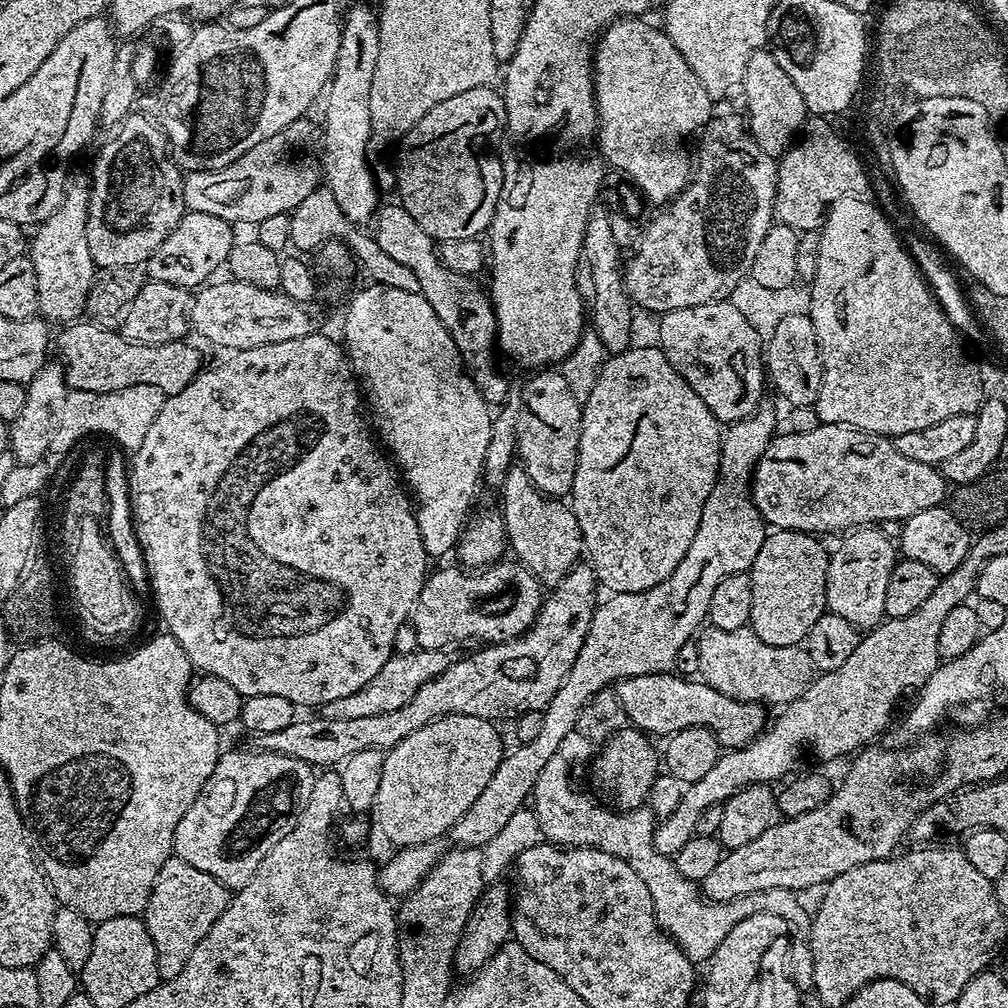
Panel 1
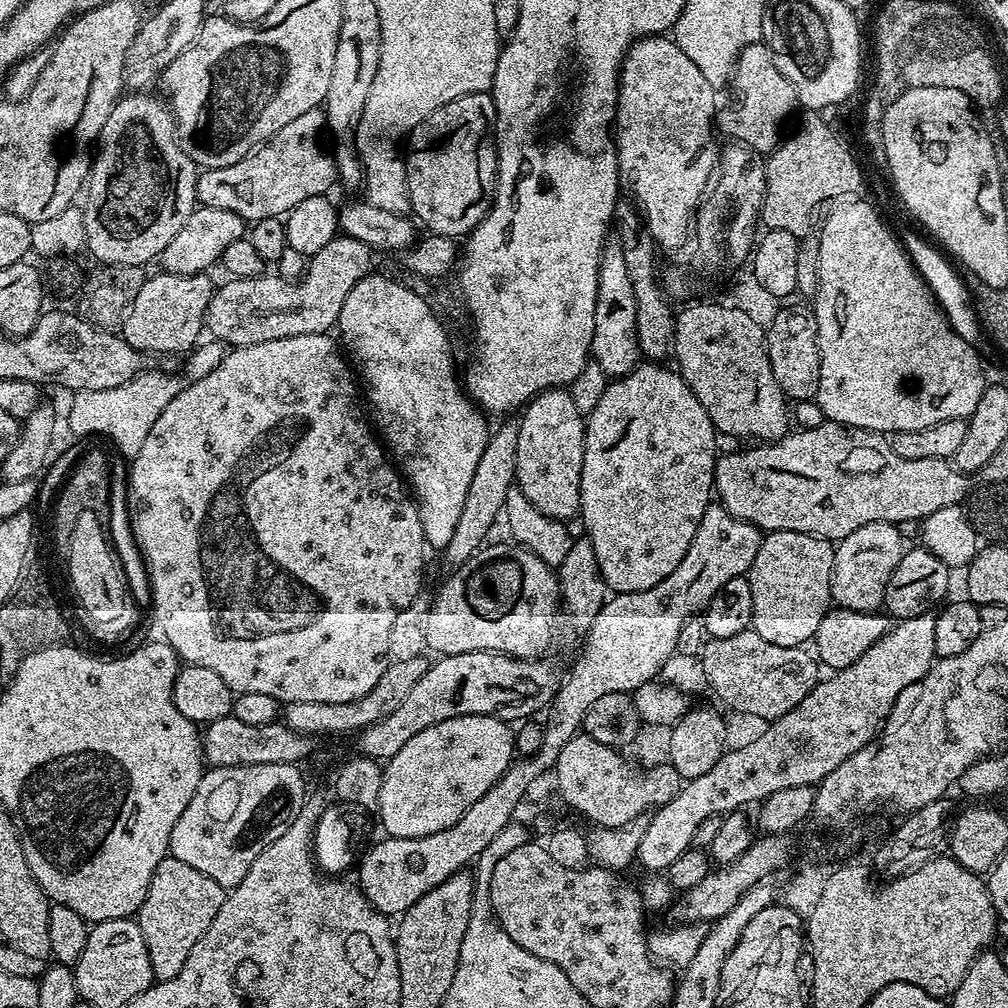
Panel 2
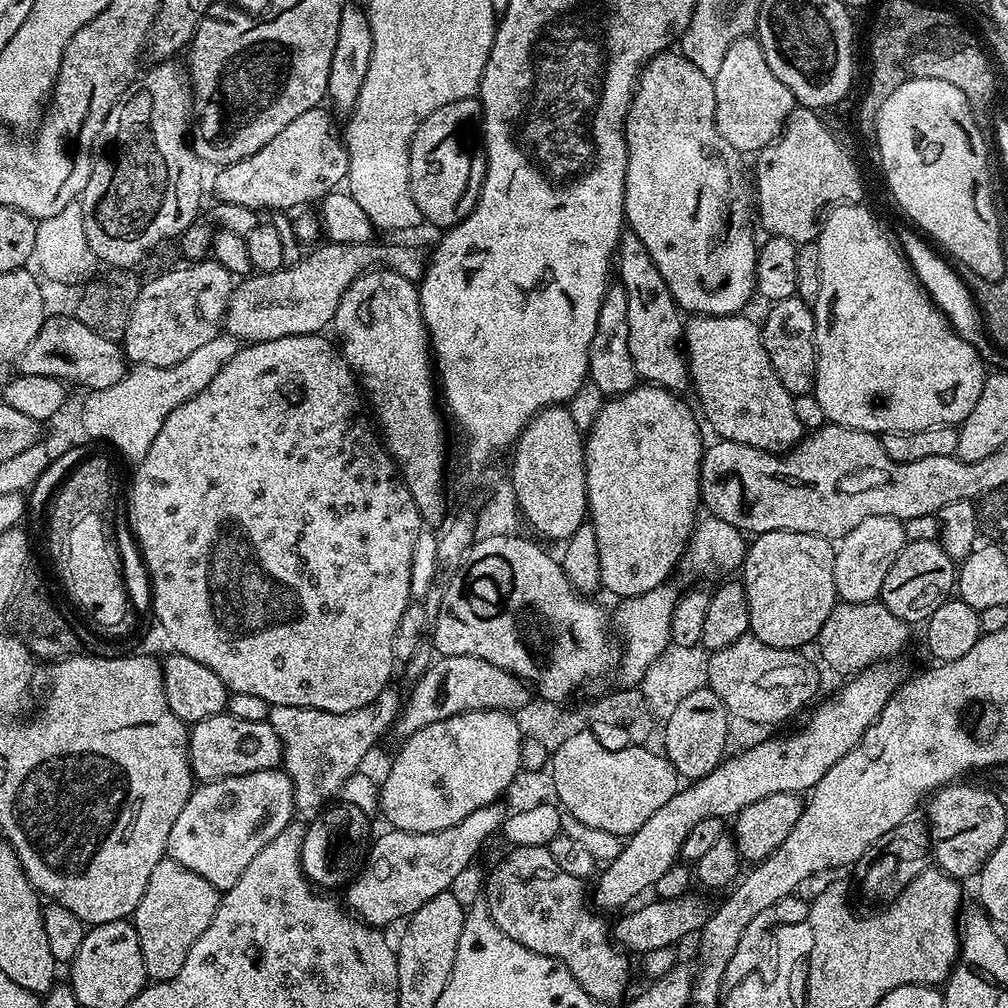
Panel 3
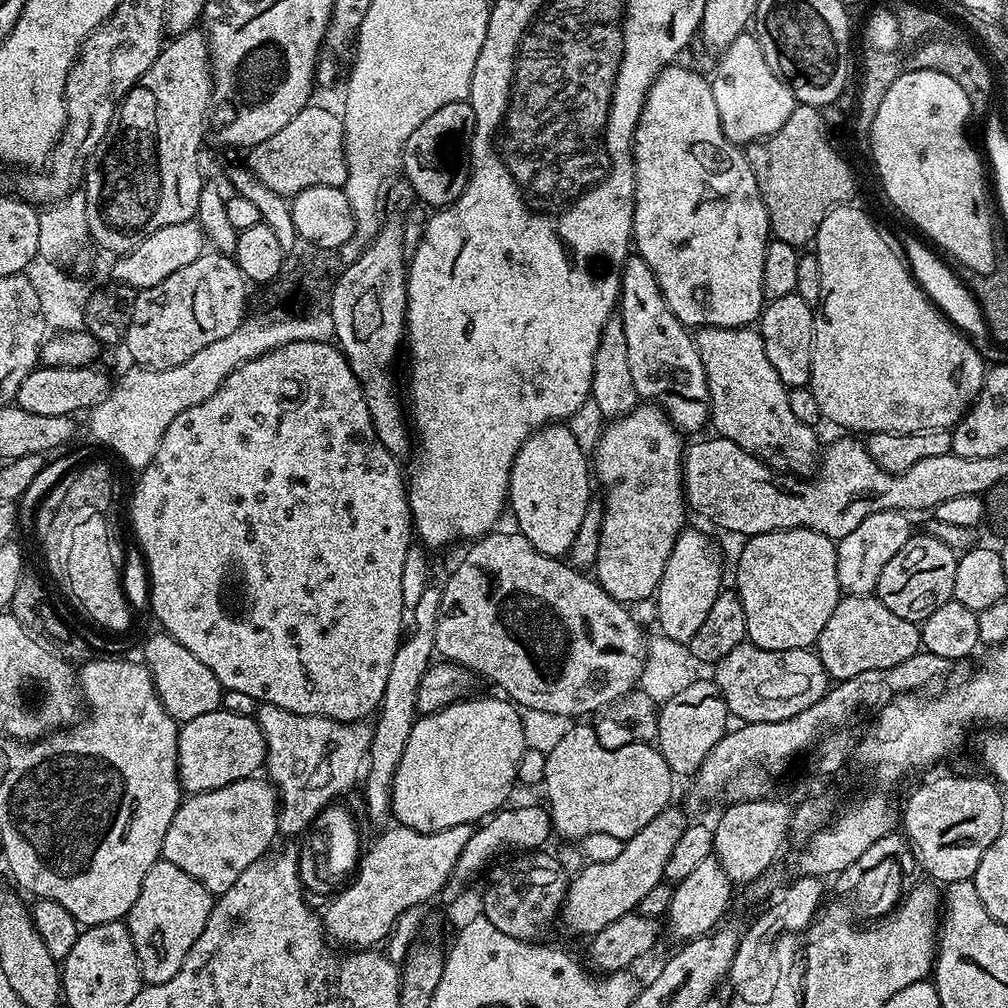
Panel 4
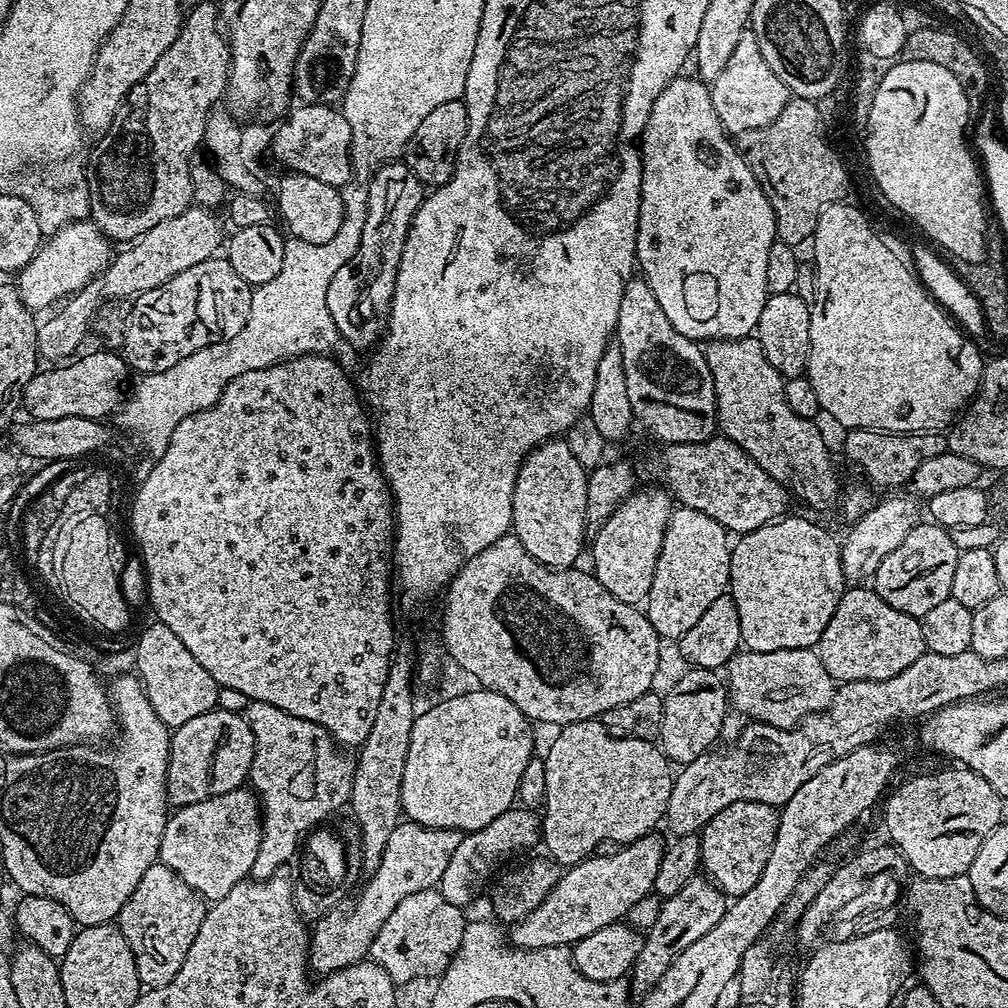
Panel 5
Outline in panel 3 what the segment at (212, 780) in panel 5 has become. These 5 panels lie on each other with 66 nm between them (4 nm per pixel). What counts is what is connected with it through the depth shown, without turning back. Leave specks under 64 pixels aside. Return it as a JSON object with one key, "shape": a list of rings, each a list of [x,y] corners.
{"shape":[[[221,714],[191,725],[188,734],[188,761],[193,777],[200,782],[275,768],[283,759],[282,742],[266,722],[246,722],[242,718]]]}

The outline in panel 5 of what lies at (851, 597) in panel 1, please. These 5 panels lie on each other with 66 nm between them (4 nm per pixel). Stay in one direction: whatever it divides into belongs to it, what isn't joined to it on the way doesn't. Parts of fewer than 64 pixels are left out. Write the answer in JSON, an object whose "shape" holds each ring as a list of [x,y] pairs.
{"shape":[[[900,494],[885,495],[888,496],[885,500],[877,499],[867,512],[855,517],[853,524],[856,525],[849,530],[848,537],[842,540],[840,544],[842,570],[844,579],[849,585],[860,586],[871,581],[875,577],[878,566],[882,566],[882,558],[898,550],[898,546],[902,546],[902,542],[906,539],[906,534],[910,534],[910,530],[914,530],[914,526],[921,523],[922,508],[921,505],[920,508],[916,505],[917,497],[912,494],[896,495]]]}

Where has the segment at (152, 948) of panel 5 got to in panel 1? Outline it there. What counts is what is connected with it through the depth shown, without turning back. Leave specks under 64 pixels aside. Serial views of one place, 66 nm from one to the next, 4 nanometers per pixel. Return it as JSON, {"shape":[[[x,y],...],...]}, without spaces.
{"shape":[[[174,854],[168,857],[162,870],[158,870],[158,878],[154,878],[150,898],[142,913],[146,930],[150,930],[150,938],[154,938],[161,981],[173,980],[182,974],[186,962],[190,962],[190,954],[198,942],[210,934],[210,926],[222,918],[222,910],[226,910],[229,902],[230,889],[218,882],[218,878],[190,866],[190,862],[182,862],[182,858]]]}

